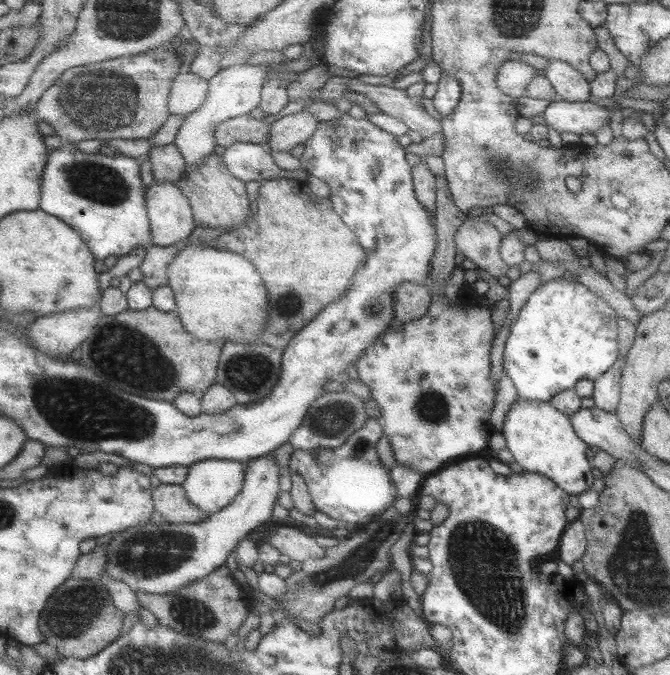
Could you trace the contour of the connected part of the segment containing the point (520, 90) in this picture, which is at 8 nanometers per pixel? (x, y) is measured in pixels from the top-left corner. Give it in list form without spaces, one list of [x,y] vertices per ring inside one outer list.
[[[519,58],[509,59],[496,70],[496,85],[503,94],[521,98],[526,94],[526,84],[529,84],[536,76],[535,68],[519,61]]]

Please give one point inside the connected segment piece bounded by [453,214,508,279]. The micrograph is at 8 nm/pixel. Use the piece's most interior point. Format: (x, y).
(476, 239)

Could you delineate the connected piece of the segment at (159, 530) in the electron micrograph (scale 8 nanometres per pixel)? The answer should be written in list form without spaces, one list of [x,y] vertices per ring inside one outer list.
[[[265,455],[248,461],[246,481],[242,493],[225,509],[218,513],[211,513],[203,522],[191,524],[163,523],[162,525],[146,524],[134,526],[115,534],[107,549],[109,562],[105,568],[110,577],[129,584],[136,592],[147,594],[169,594],[189,586],[199,579],[205,578],[221,568],[229,558],[229,552],[236,550],[242,540],[253,531],[257,531],[267,524],[273,517],[273,508],[279,500],[282,490],[283,468],[279,467],[272,455]]]

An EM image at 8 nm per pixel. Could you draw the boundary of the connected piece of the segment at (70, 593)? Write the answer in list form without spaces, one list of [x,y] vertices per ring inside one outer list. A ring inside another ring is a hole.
[[[72,576],[51,596],[39,628],[47,644],[55,646],[64,658],[87,659],[99,655],[119,639],[126,620],[126,614],[115,605],[108,588],[100,580]]]

